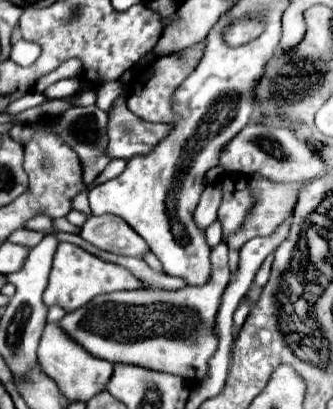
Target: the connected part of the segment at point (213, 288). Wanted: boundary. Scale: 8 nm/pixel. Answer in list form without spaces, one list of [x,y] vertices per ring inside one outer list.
[[[221,241],[211,249],[211,279],[205,285],[183,287],[179,291],[139,289],[97,295],[83,309],[67,313],[59,325],[87,353],[111,363],[137,365],[153,371],[167,371],[179,377],[205,377],[207,361],[217,347],[213,335],[221,293],[231,279],[227,267],[227,245]]]

